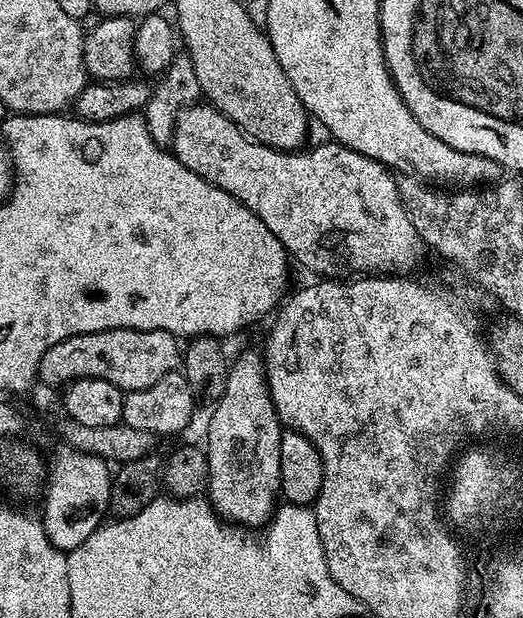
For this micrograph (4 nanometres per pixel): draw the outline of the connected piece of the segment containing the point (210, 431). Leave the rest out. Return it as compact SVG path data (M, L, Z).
M259 353L233 357L228 386L211 412L204 441L210 475L208 499L221 519L247 530L261 529L269 525L280 500L280 438L284 425L270 397L266 365Z

